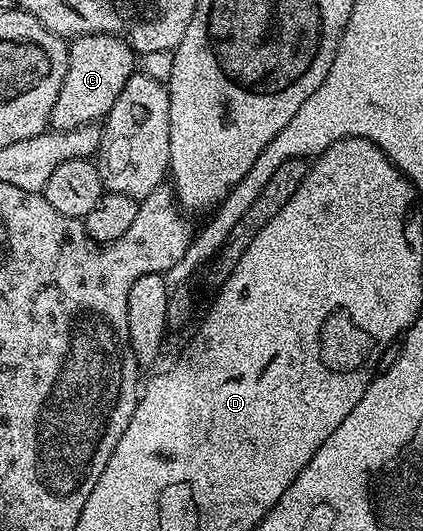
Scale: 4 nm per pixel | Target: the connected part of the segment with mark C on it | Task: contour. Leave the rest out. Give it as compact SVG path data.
M92 34L91 36L75 36L69 41L66 54L66 73L60 86L60 94L56 94L56 102L52 102L49 127L56 132L76 130L85 124L101 121L112 110L112 102L116 102L117 95L124 88L124 82L135 75L134 59L136 53L120 36L108 34Z

